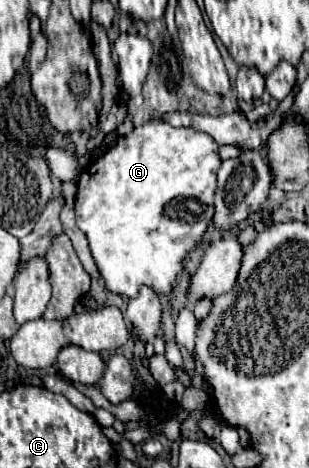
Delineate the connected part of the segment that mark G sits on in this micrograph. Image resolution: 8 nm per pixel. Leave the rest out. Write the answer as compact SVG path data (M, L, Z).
M155 119L155 121L149 121L141 127L135 127L131 133L127 135L121 135L117 137L115 145L103 155L99 157L89 169L85 169L79 177L79 183L77 183L77 197L75 197L75 211L77 211L77 227L87 235L89 239L89 249L91 249L91 255L97 263L97 269L105 281L105 287L111 291L111 293L117 293L117 295L127 295L127 297L135 297L139 287L141 285L149 285L151 289L155 289L157 293L171 293L173 285L175 285L175 279L177 275L183 271L183 257L187 255L187 251L191 251L201 235L205 233L207 225L211 223L213 219L213 213L215 213L215 207L213 207L213 193L215 193L215 187L217 187L217 171L221 167L221 159L219 159L219 145L205 133L199 133L195 129L185 129L185 127L171 127L169 123L161 121L161 119Z

